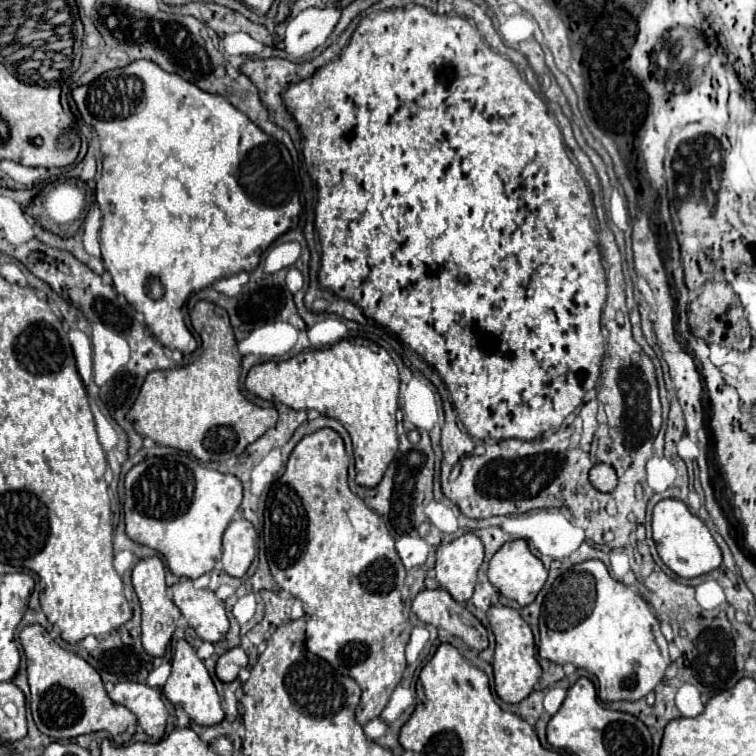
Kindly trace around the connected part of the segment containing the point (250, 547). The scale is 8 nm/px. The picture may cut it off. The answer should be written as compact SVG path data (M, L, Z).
M234 519L222 537L224 571L232 577L244 577L256 557L256 531L246 519Z

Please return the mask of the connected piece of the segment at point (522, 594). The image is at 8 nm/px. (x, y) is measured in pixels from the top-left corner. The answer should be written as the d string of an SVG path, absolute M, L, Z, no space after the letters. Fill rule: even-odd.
M514 539L502 545L502 549L490 559L488 565L488 579L490 583L508 599L514 599L520 607L530 605L538 591L544 587L548 577L548 571L544 569L542 561L528 549L528 543L524 539Z

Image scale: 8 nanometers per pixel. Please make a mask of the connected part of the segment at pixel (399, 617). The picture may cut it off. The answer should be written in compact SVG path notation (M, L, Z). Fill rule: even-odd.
M320 429L312 435L306 435L292 451L290 459L288 459L288 465L286 465L286 471L280 479L276 479L276 483L272 483L270 487L270 495L266 499L266 511L264 511L264 543L266 543L266 551L268 551L268 563L270 563L270 571L272 571L272 577L274 581L278 583L280 589L288 591L290 595L298 597L302 603L304 603L304 611L306 615L310 617L308 619L308 625L306 625L306 647L310 653L326 659L338 673L342 675L348 675L352 677L360 689L362 689L362 701L356 709L356 721L360 725L366 725L368 721L376 719L382 709L386 707L394 687L400 683L402 675L404 675L404 669L406 669L406 657L404 657L404 649L406 649L406 643L410 639L410 631L412 631L412 625L410 621L404 617L404 605L402 605L402 587L404 587L404 577L406 577L406 569L402 567L402 561L398 559L398 553L394 549L394 539L390 537L382 517L378 513L374 513L372 509L368 509L364 505L364 501L354 495L350 489L348 489L348 465L350 465L350 459L344 451L344 441L342 437L334 431L334 429Z

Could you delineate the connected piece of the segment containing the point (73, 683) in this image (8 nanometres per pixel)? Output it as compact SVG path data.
M28 625L20 633L28 657L28 683L32 691L30 711L38 729L54 739L74 739L84 733L108 731L117 745L124 745L136 731L136 715L114 703L94 667L72 651L62 649L42 625Z

